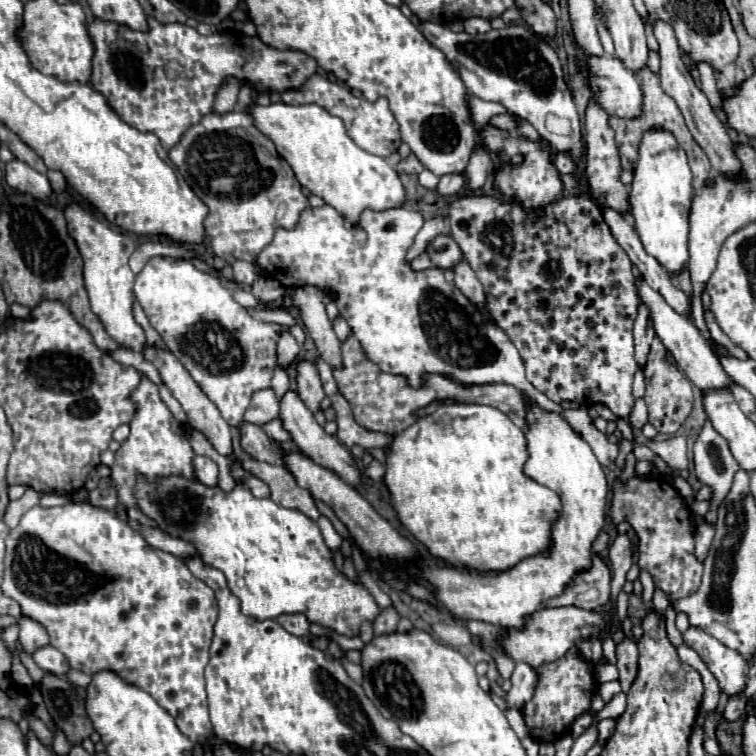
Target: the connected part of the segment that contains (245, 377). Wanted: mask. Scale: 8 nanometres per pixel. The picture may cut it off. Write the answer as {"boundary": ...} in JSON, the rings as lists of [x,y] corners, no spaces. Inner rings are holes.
{"boundary":[[[164,256],[150,258],[144,270],[136,276],[134,296],[144,308],[144,314],[150,320],[152,328],[162,336],[166,348],[182,362],[182,366],[202,388],[202,392],[216,404],[222,418],[232,428],[236,428],[244,418],[252,394],[256,390],[270,388],[270,380],[276,368],[276,342],[280,338],[282,326],[252,318],[246,308],[236,304],[232,294],[214,276],[200,272],[188,260],[174,260]]]}

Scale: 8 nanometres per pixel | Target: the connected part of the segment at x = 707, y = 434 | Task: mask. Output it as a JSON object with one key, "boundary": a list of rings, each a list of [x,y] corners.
{"boundary":[[[706,420],[702,432],[694,442],[694,472],[700,484],[712,488],[710,510],[706,512],[706,522],[716,524],[716,510],[726,498],[732,478],[740,468],[734,460],[728,442],[712,428],[712,422]]]}

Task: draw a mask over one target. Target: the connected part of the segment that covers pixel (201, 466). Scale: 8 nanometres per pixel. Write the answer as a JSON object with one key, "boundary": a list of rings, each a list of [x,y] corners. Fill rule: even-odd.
{"boundary":[[[194,456],[194,468],[196,468],[196,478],[206,484],[206,486],[216,486],[218,484],[218,466],[214,460],[206,456]]]}

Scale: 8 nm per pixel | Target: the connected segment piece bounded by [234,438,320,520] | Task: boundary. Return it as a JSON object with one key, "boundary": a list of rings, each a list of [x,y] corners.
{"boundary":[[[234,438],[234,458],[238,458],[242,462],[246,472],[252,472],[254,476],[258,476],[260,480],[264,480],[270,486],[270,498],[276,504],[300,510],[306,516],[310,516],[312,520],[318,520],[320,512],[314,504],[312,494],[296,484],[294,476],[290,474],[290,470],[286,466],[272,466],[272,464],[252,460],[248,454],[242,452],[238,438]]]}

